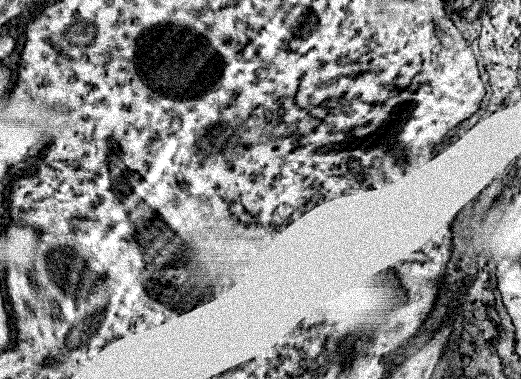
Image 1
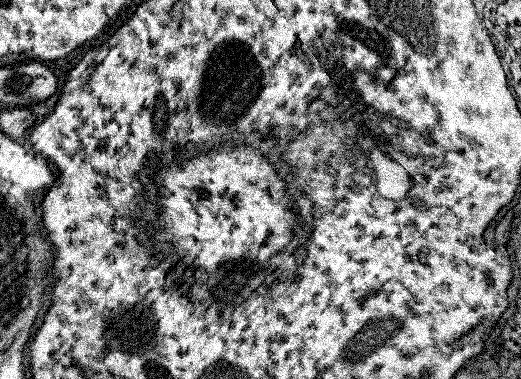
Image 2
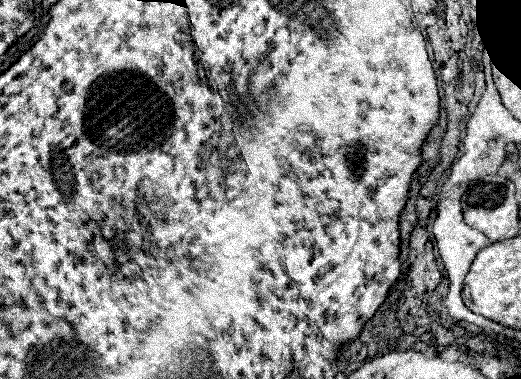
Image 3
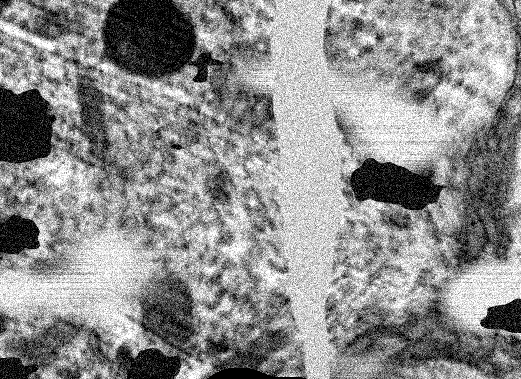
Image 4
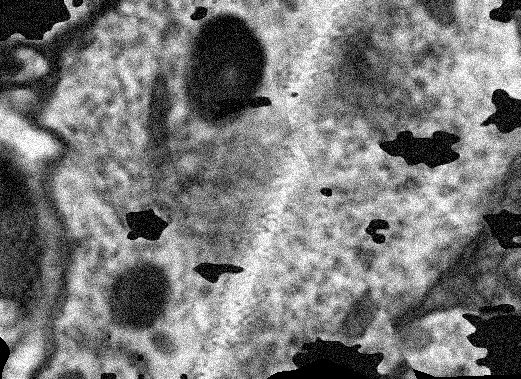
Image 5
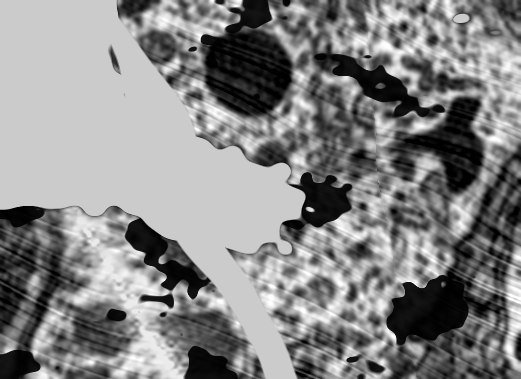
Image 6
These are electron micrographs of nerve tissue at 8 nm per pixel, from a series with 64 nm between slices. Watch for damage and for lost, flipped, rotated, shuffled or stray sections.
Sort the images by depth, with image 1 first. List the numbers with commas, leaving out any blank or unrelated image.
1, 6, 4, 3, 5, 2

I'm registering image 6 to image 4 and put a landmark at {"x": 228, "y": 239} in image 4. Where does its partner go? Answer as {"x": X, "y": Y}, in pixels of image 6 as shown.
{"x": 296, "y": 266}

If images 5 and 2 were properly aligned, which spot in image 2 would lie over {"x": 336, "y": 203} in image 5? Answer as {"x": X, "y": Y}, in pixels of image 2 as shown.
{"x": 348, "y": 272}

